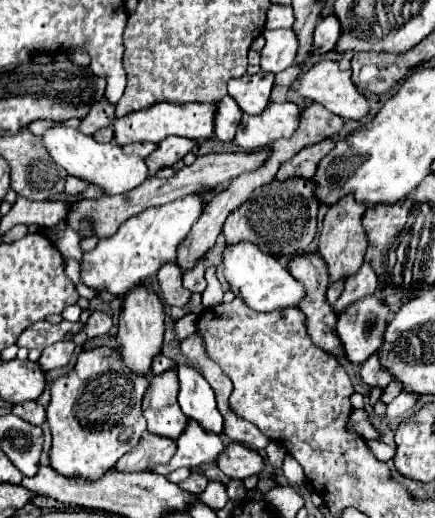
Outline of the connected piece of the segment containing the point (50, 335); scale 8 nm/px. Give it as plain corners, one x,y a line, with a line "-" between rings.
38,321
38,323
32,323
32,327
26,327
16,343
26,349
42,351
44,347
54,345
58,341
72,341
74,335
80,333
82,329
84,329
82,321
76,321
76,323
62,321
58,325
52,325
48,321

